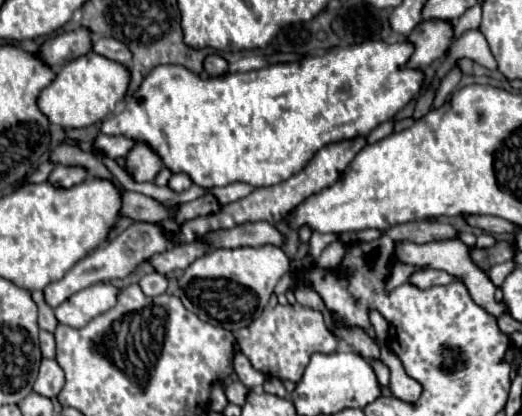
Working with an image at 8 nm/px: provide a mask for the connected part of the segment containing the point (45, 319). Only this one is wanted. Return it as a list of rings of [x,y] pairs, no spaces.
[[[33,290],[31,296],[33,296],[33,300],[35,300],[37,306],[39,306],[39,328],[43,328],[43,330],[47,330],[47,332],[55,332],[55,328],[57,328],[59,322],[57,322],[55,314],[53,314],[53,308],[45,302],[43,292],[41,292],[41,290]]]

